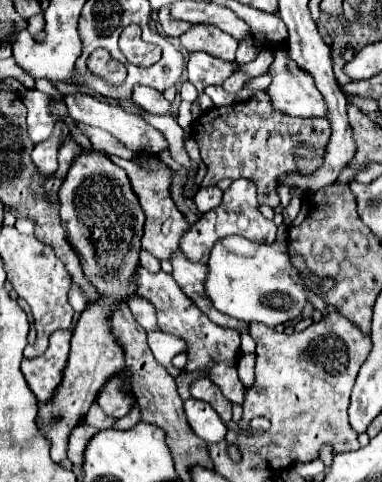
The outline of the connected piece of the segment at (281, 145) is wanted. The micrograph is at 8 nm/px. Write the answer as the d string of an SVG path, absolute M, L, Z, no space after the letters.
M258 91L246 101L232 103L228 107L214 107L204 111L192 123L192 135L200 147L202 161L206 165L206 175L202 187L212 187L220 179L250 179L258 187L258 203L270 205L272 209L280 205L278 179L280 175L298 173L296 147L306 145L320 149L330 139L330 125L324 117L290 117L284 113L274 113L270 109L264 91Z

